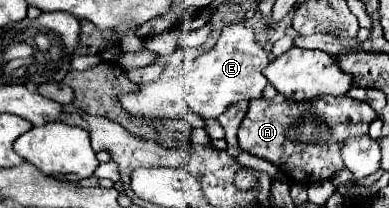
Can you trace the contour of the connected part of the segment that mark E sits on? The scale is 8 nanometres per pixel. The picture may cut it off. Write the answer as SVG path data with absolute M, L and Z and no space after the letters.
M242 23L228 25L222 29L218 43L194 61L192 71L188 75L168 81L158 79L152 83L142 83L138 93L120 95L120 103L132 115L140 115L146 119L182 117L186 109L192 109L202 119L210 119L210 117L216 119L240 99L252 101L262 97L262 91L268 85L268 79L262 75L262 69L268 63L270 63L268 51L262 49L252 29L248 29Z

